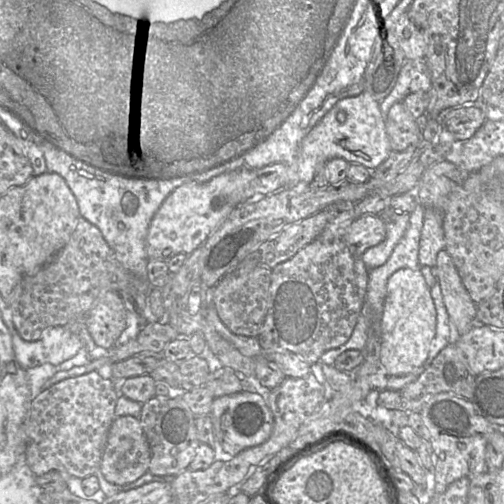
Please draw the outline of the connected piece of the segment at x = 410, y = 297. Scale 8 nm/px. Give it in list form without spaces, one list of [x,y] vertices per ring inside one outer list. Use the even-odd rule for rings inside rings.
[[[399,269],[387,282],[387,295],[380,319],[379,364],[388,376],[404,376],[421,367],[428,358],[436,333],[436,308],[419,270]]]

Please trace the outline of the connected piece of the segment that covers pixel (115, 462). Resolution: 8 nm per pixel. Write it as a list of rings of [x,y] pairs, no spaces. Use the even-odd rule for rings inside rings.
[[[121,416],[113,420],[102,454],[99,472],[115,485],[130,484],[148,472],[151,450],[138,417]]]

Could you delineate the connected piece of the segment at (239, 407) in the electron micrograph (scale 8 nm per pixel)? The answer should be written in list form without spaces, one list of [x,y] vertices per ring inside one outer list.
[[[248,391],[214,398],[210,416],[216,440],[223,450],[232,457],[248,448],[266,442],[274,427],[273,414],[266,400],[258,393]]]

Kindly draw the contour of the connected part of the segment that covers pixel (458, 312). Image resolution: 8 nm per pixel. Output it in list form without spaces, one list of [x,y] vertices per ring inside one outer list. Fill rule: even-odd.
[[[445,250],[437,254],[435,270],[449,321],[455,327],[457,335],[462,336],[475,325],[477,305],[472,301],[451,257]]]

